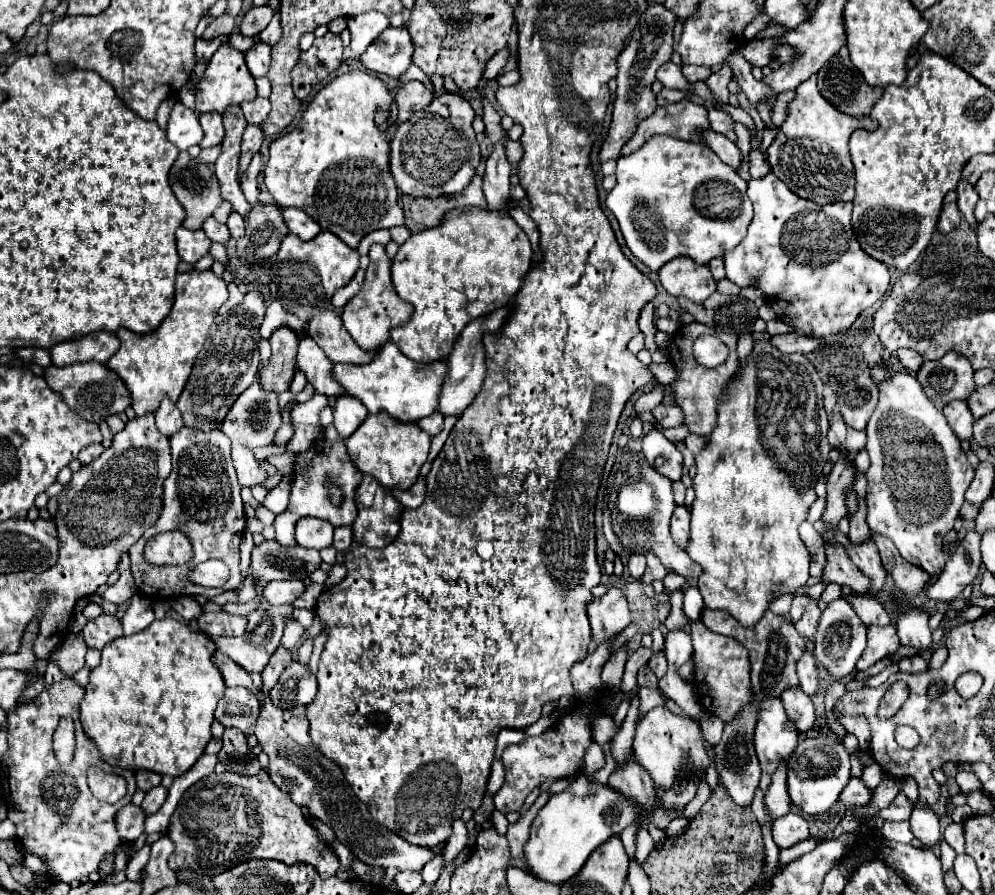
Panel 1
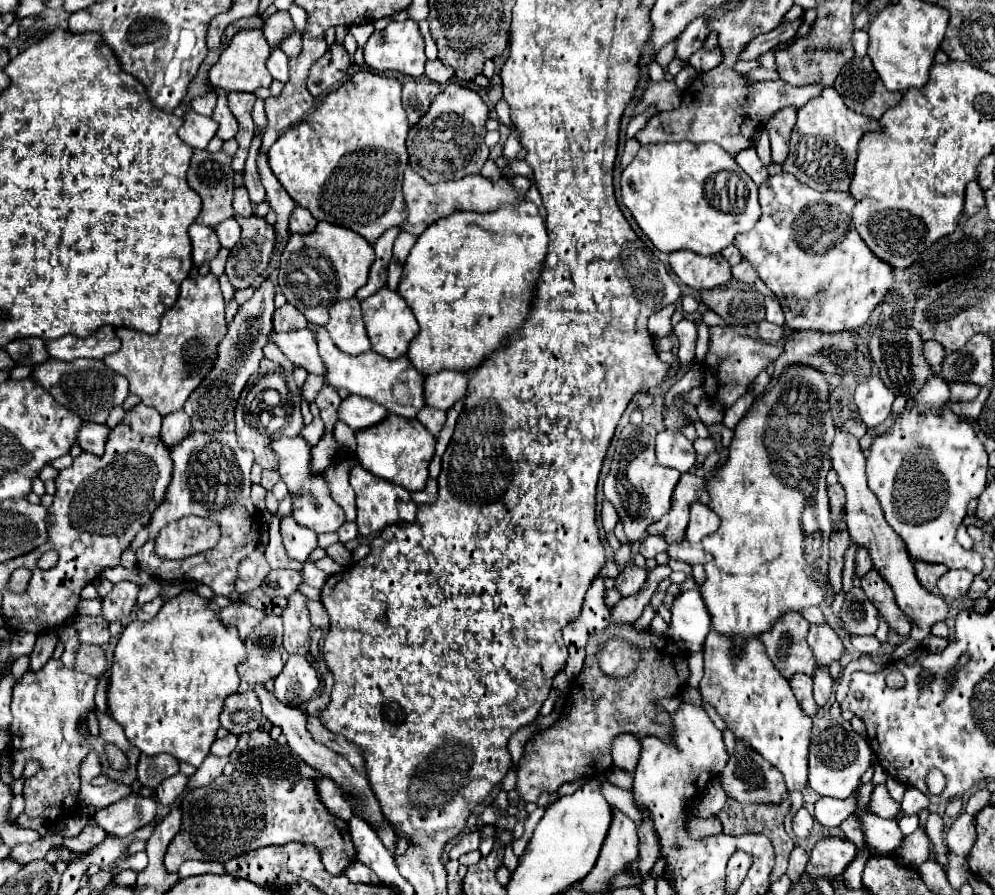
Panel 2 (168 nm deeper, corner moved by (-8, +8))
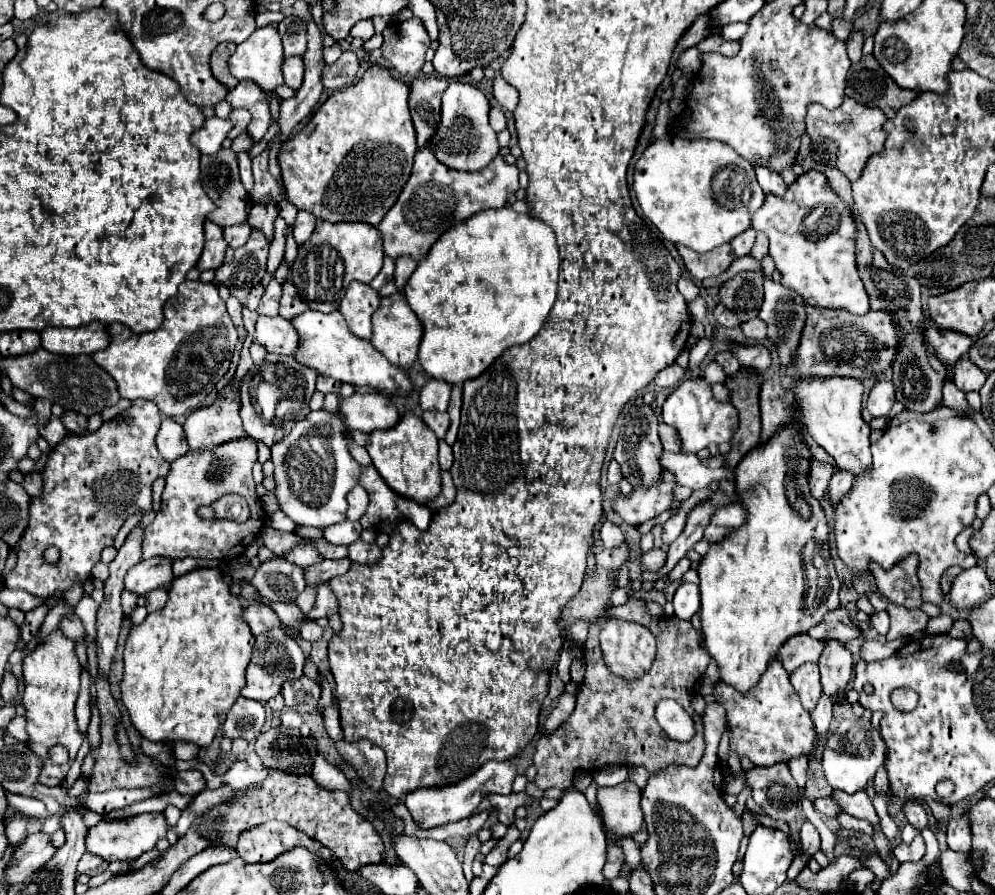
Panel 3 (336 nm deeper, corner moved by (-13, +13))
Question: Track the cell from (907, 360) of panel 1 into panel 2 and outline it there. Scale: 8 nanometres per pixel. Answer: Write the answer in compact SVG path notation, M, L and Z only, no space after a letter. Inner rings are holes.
M924 342L924 356L930 366L940 366L946 356L946 350L938 342Z

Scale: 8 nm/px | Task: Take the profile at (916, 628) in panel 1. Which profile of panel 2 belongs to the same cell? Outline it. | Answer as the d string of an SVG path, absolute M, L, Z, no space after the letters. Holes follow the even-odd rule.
M836 428L836 436L830 444L830 462L832 462L832 470L838 474L838 482L844 486L844 492L846 492L844 520L846 520L854 548L856 550L858 548L868 550L872 564L874 564L874 570L878 570L880 576L884 576L884 580L894 590L896 604L900 606L900 610L912 618L913 627L909 637L921 643L924 638L930 635L932 624L946 618L948 606L946 606L944 598L922 588L922 584L916 578L916 570L914 570L912 558L904 546L904 540L884 520L880 502L874 498L874 494L870 492L870 488L866 484L866 470L864 470L866 458L860 450L858 438L852 436L844 428Z

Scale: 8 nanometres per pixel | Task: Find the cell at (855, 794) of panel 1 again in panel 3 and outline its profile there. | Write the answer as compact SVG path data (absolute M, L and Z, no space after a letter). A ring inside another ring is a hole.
M829 795L829 797L818 798L815 803L815 809L824 816L827 817L836 817L841 813L841 807L837 805L837 801Z

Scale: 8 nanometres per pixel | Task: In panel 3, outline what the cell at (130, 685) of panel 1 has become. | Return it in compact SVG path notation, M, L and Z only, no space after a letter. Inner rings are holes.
M197 569L175 577L163 611L149 613L143 623L131 627L123 653L125 673L121 681L121 701L129 711L131 725L141 737L153 743L185 741L203 749L213 743L217 729L245 685L245 669L255 643L241 613L243 607L239 599L229 593L229 585L219 579L219 573L215 569Z

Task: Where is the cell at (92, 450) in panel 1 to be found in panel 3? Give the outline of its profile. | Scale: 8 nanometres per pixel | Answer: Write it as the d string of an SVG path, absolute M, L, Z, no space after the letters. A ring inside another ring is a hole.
M65 411L61 415L61 421L65 425L65 429L71 435L85 435L87 433L87 417L81 413L73 413L73 411Z

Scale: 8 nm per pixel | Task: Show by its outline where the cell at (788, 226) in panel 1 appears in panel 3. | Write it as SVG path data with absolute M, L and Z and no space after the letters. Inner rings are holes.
M807 171L799 175L783 195L767 193L763 207L751 217L751 227L767 233L769 255L781 273L781 285L797 291L805 305L845 309L853 315L865 315L871 309L855 261L855 215L849 205L833 193L823 173Z

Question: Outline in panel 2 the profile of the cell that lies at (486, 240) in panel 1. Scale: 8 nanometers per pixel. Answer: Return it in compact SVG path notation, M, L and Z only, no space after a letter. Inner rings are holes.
M516 176L512 182L518 190L516 202L488 214L460 212L434 222L422 236L418 236L404 262L398 294L412 308L420 324L420 332L410 344L408 358L426 376L440 370L468 372L478 368L486 358L506 346L506 340L524 326L532 312L534 290L548 254L548 234L538 208L524 198L524 192L530 188L530 180Z

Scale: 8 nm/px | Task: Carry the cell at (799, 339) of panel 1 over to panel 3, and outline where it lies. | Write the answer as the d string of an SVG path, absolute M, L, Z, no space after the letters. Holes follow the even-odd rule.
M755 317L755 319L747 321L747 323L743 323L743 333L745 333L745 337L749 337L749 339L763 341L763 339L767 337L767 325L765 325L765 321L761 321L759 317Z

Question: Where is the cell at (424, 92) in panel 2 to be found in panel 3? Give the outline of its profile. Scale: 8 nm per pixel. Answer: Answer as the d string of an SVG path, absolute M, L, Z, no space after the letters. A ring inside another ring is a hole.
M415 77L411 81L409 109L413 125L417 131L419 147L425 147L433 129L437 127L441 113L441 95L447 89L449 81L443 77Z

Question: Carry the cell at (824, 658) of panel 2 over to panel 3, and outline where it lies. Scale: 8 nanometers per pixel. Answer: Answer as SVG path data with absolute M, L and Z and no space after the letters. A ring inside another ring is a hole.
M825 639L825 649L819 657L819 669L821 669L821 685L823 693L833 699L833 703L839 703L845 699L845 687L851 681L853 673L853 659L847 645L837 639Z

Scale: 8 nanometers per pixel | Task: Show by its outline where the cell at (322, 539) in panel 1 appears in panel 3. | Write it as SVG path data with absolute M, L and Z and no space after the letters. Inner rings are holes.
M323 409L311 411L303 421L297 421L293 431L275 443L271 447L271 461L275 463L275 479L277 479L277 501L279 507L297 523L297 525L307 525L307 527L319 527L325 529L333 523L341 523L347 519L347 499L345 495L353 485L357 485L357 473L359 473L359 463L349 455L345 435L349 431L341 429L341 417L337 413L327 413Z

